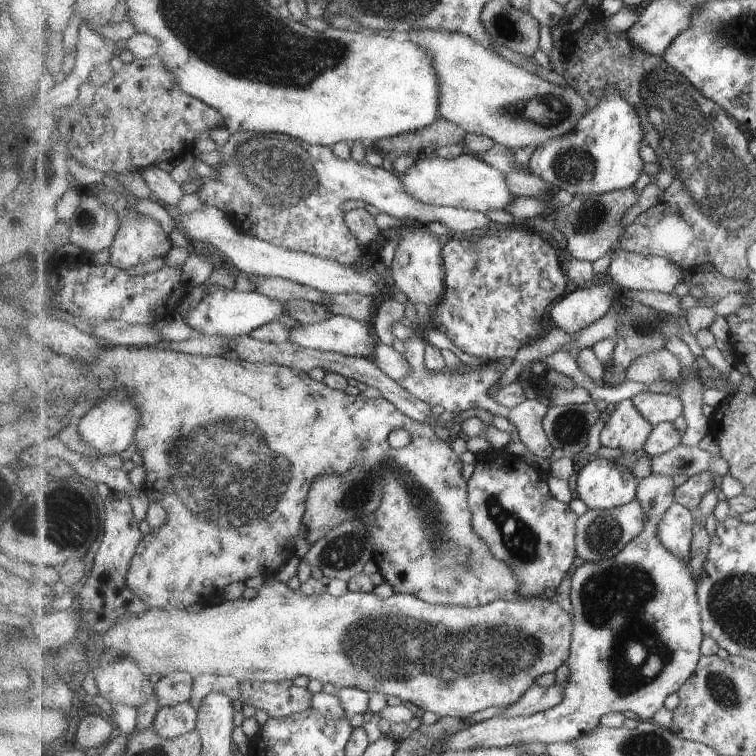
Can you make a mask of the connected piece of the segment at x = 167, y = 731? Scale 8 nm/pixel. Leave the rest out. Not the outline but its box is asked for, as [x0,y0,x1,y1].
[151,702,198,738]

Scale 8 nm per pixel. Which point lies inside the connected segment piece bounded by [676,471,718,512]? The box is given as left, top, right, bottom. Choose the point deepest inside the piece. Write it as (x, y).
(691, 493)

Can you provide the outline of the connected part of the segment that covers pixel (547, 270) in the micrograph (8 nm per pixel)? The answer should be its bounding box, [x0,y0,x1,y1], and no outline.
[429,224,568,360]

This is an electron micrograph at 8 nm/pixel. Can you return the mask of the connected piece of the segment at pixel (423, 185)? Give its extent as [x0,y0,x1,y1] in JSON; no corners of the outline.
[400,152,518,213]

